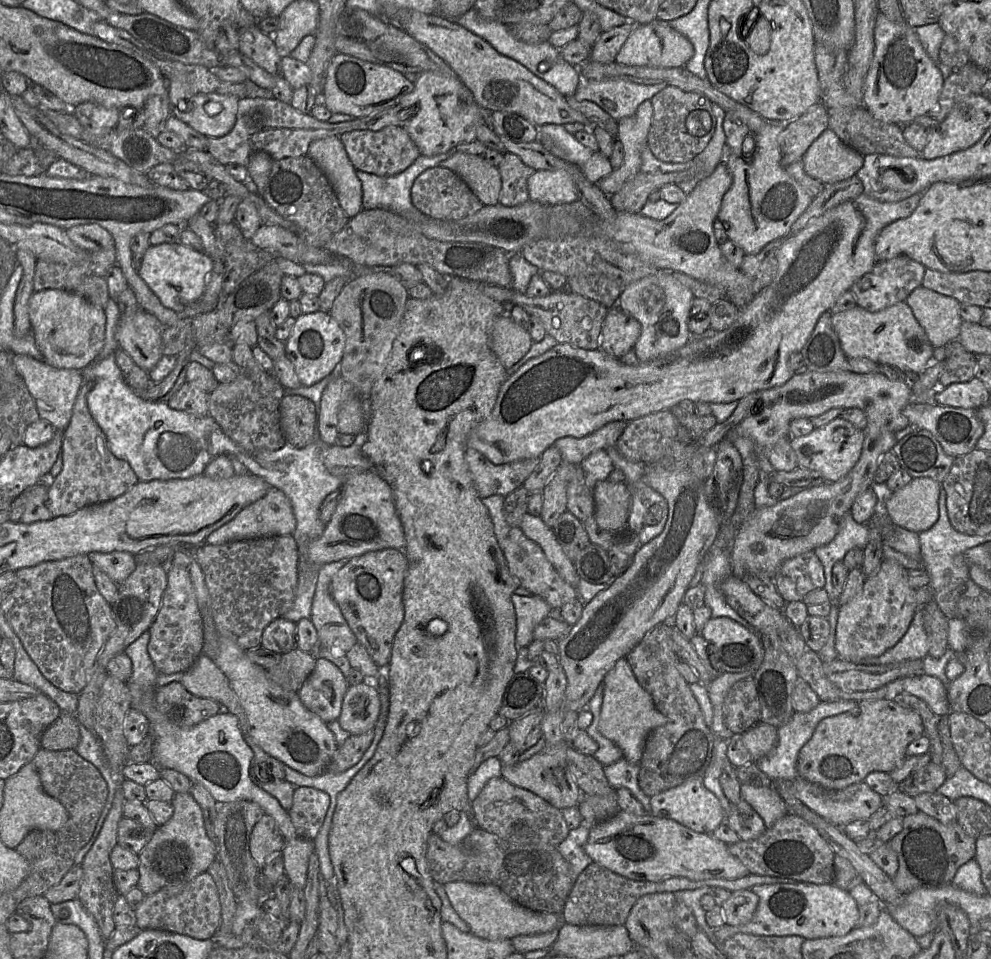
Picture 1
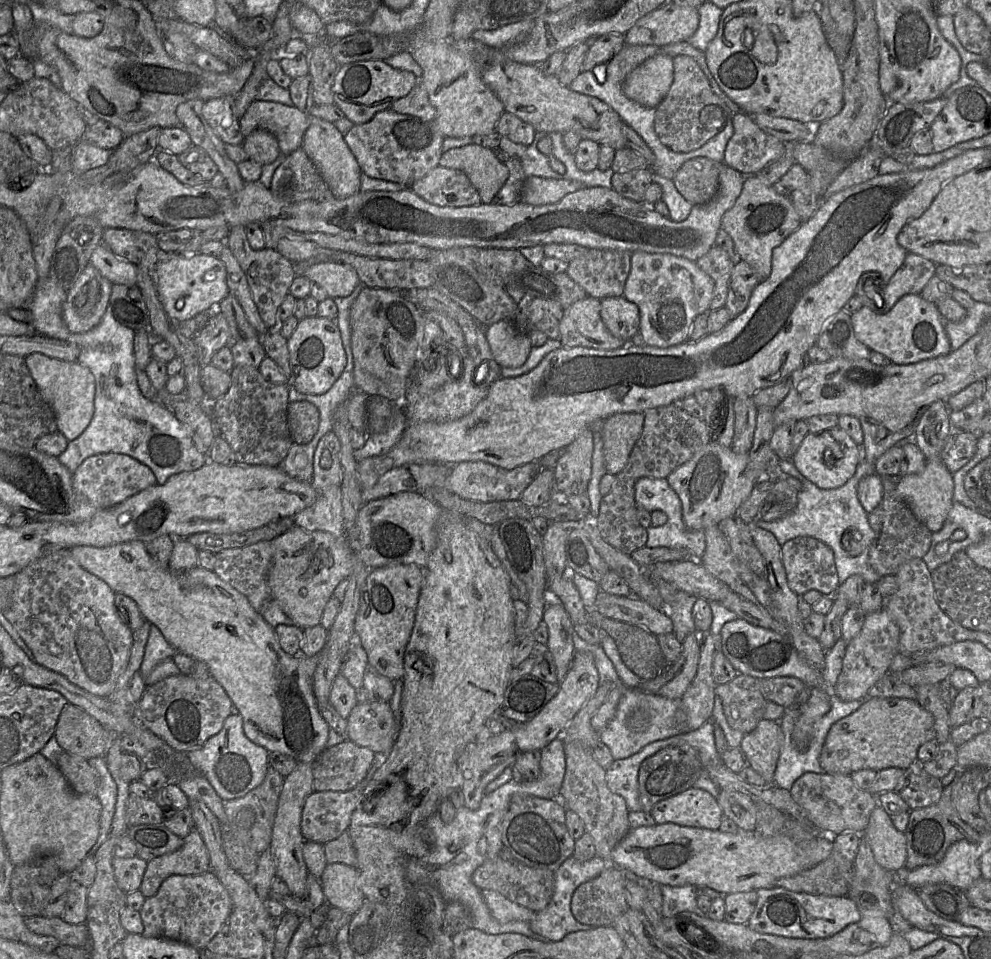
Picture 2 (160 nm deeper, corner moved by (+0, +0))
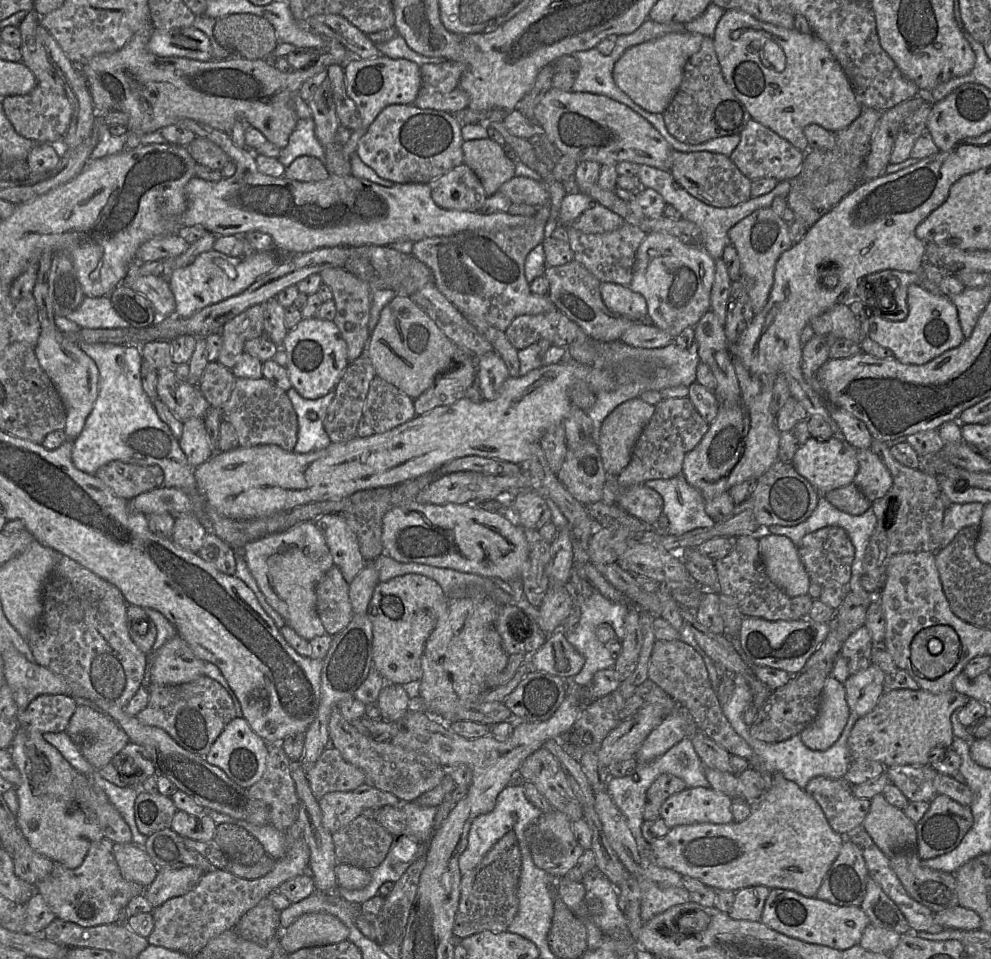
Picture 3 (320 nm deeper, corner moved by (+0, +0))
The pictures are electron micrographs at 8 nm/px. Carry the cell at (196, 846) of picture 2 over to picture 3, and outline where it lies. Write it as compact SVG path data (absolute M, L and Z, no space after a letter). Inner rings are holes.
M194 866L181 869L158 868L156 878L145 890L145 897L156 908L171 898L188 893L204 874L205 872Z

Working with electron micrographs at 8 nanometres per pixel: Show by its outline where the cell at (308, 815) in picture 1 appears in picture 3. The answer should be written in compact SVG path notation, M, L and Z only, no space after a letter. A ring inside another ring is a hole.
M362 784L352 791L330 792L325 794L322 798L318 800L318 804L322 812L322 824L324 828L327 829L331 834L347 826L355 818L360 816L360 814L366 809L379 810L384 806L400 806L402 803L406 803L406 802L402 802L399 798L397 798L392 793L379 790L367 784Z

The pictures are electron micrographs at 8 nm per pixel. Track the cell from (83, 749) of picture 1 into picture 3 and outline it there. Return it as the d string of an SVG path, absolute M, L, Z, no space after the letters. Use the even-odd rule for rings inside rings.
M93 769L90 775L85 776L94 786L104 791L110 803L119 811L130 828L132 843L143 848L148 836L140 833L134 814L134 804L139 788L128 786L120 788L105 780L97 769Z

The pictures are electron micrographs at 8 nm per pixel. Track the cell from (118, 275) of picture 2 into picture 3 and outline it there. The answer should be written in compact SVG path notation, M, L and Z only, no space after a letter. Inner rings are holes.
M134 262L129 268L121 285L142 294L153 306L158 318L174 315L176 302L168 282L160 276L142 275L139 267L142 263Z

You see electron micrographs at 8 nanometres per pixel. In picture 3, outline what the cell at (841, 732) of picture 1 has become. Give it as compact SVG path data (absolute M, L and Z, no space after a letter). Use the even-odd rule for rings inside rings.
M922 689L884 692L874 709L859 717L851 730L847 745L852 760L873 760L886 768L895 765L929 765L929 753L933 748L952 746L954 735L951 715L969 700L954 689L941 694Z

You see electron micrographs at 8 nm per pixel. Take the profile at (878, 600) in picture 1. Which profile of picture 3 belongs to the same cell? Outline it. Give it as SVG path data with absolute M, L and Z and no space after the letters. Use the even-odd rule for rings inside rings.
M874 663L867 669L851 674L843 683L850 713L862 717L871 712L884 693L885 673Z

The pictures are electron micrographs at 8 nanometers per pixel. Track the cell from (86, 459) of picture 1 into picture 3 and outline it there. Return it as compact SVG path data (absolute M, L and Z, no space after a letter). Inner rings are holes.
M113 460L100 467L94 474L114 495L131 500L132 498L161 488L164 473L156 465L137 465Z

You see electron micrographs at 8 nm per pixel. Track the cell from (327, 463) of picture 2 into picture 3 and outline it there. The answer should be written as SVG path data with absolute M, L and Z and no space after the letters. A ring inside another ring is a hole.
M340 514L322 515L314 524L326 540L334 565L350 584L368 564L360 552L356 534Z

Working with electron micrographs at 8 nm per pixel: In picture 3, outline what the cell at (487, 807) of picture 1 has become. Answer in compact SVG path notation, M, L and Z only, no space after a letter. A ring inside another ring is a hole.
M553 810L542 813L525 831L534 864L557 878L566 876L584 852L573 835L571 822L566 814Z

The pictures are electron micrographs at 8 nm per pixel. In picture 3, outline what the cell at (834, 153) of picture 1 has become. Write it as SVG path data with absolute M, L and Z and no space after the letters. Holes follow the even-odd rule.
M732 9L724 12L712 38L723 77L734 95L746 107L751 119L768 127L803 153L810 150L803 132L806 126L816 124L828 131L839 132L850 125L863 109L840 64L828 46L812 32L800 33L795 28L776 27L757 20L744 11ZM767 39L778 43L785 53L786 66L782 71L776 71L763 64L759 52L752 47L753 42L762 41L763 44Z

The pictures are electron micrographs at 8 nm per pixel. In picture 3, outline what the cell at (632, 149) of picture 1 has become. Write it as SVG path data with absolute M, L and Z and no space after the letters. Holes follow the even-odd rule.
M513 177L498 190L510 199L512 204L547 206L550 194L543 183L526 177Z

